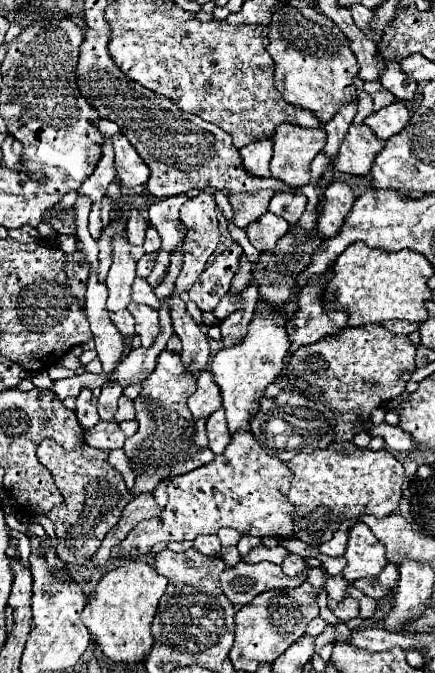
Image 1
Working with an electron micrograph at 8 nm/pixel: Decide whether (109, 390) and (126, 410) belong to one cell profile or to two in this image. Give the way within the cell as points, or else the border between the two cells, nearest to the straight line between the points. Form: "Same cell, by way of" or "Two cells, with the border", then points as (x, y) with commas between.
Two cells, with the border (113, 420), (114, 415), (117, 411), (117, 406), (119, 406), (120, 397), (123, 395)

